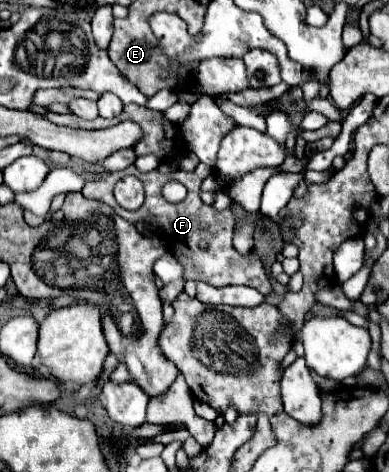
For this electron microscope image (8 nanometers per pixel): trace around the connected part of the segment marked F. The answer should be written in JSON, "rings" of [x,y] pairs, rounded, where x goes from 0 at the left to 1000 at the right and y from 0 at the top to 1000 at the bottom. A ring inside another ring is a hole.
{"rings":[[[512,345],[501,354],[501,362],[481,367],[481,362],[445,362],[445,367],[409,367],[409,362],[388,362],[388,367],[362,367],[352,362],[347,350],[316,358],[316,362],[296,362],[296,367],[280,367],[275,375],[265,379],[249,379],[249,383],[229,383],[219,396],[213,396],[213,413],[224,422],[244,422],[244,426],[265,426],[270,434],[290,439],[301,456],[311,456],[316,464],[337,468],[337,472],[357,472],[357,468],[398,468],[398,477],[409,481],[409,502],[429,515],[434,528],[445,528],[445,540],[455,544],[455,553],[470,561],[476,570],[476,591],[522,591],[553,608],[578,608],[578,604],[635,604],[635,608],[650,608],[661,612],[666,621],[676,625],[692,625],[697,621],[697,595],[692,595],[692,583],[681,574],[681,561],[676,553],[666,549],[666,540],[656,540],[650,532],[640,540],[620,540],[599,528],[594,519],[594,502],[599,502],[599,485],[604,485],[604,451],[594,447],[594,439],[584,447],[558,447],[537,434],[527,434],[517,422],[512,422],[512,396],[522,388],[522,379],[532,375],[532,354],[522,345]],[[321,371],[347,371],[368,396],[373,396],[373,430],[352,443],[352,447],[326,447],[316,439],[301,434],[296,417],[290,417],[290,392],[321,375]],[[429,383],[460,383],[481,396],[481,417],[455,430],[455,434],[440,434],[419,422],[414,413],[414,396],[419,388]],[[512,511],[532,511],[537,515],[537,528],[517,532],[512,528]]]}

